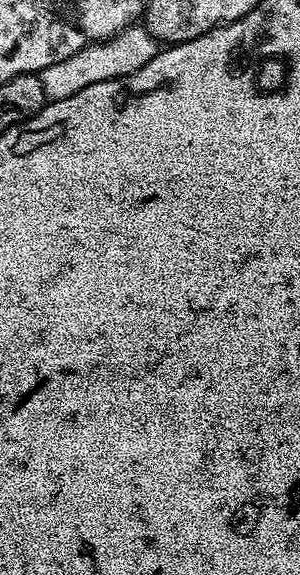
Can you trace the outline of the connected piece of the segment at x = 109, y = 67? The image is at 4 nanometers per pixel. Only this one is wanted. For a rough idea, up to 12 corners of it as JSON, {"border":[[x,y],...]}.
{"border":[[131,26],[42,73],[47,101],[148,66],[160,41]]}

